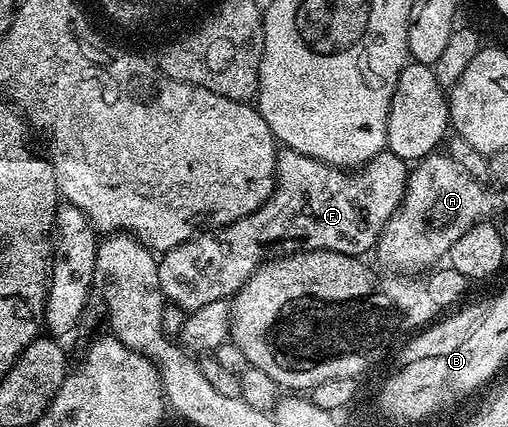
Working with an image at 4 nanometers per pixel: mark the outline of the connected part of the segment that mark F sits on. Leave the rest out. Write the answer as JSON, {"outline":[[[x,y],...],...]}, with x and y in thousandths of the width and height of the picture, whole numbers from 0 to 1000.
{"outline":[[[559,349],[545,361],[543,398],[543,438],[535,457],[500,499],[441,532],[396,539],[382,557],[313,600],[311,658],[315,684],[329,707],[364,733],[376,733],[398,724],[398,714],[413,714],[413,705],[449,700],[465,689],[530,600],[577,597],[614,585],[656,585],[657,593],[720,600],[722,588],[726,595],[738,581],[742,560],[756,548],[756,529],[772,501],[787,487],[807,391],[797,375],[762,349],[715,391],[693,398],[652,391],[618,368]]]}

